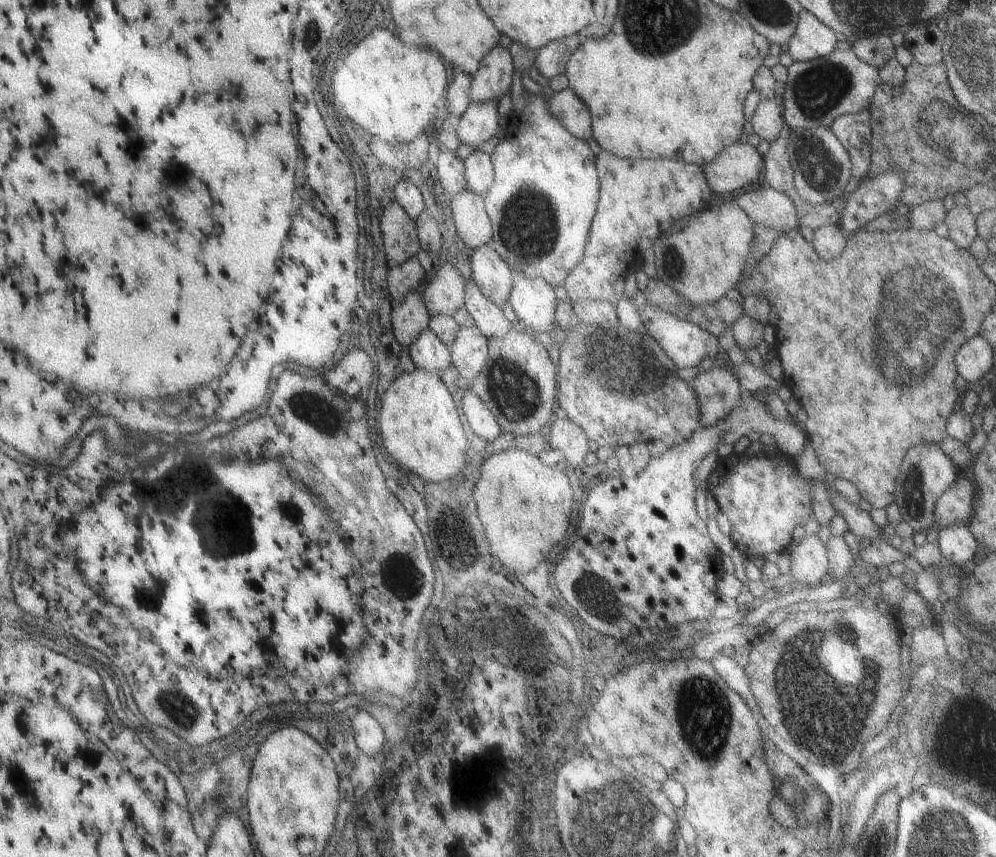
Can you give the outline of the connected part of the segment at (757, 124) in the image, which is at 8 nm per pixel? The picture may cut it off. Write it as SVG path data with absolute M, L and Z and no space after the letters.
M760 100L751 116L752 131L760 140L770 143L781 132L782 114L779 104L774 100Z

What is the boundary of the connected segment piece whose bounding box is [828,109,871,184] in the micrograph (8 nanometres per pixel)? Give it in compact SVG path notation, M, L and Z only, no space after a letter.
M861 110L853 114L843 114L835 118L828 126L831 134L841 142L849 155L851 164L851 184L859 184L869 168L869 113L870 110Z

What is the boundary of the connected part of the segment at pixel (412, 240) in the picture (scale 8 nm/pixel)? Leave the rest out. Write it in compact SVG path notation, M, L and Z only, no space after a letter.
M395 202L384 206L378 226L387 266L397 266L415 257L419 250L415 223L403 212L401 206Z

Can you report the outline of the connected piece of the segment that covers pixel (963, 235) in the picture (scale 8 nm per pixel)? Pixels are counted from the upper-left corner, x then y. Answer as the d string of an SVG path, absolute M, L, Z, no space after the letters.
M953 205L946 211L942 223L945 224L948 231L947 240L955 242L961 250L967 251L972 240L976 237L975 226L977 225L969 209L965 206L958 208Z

